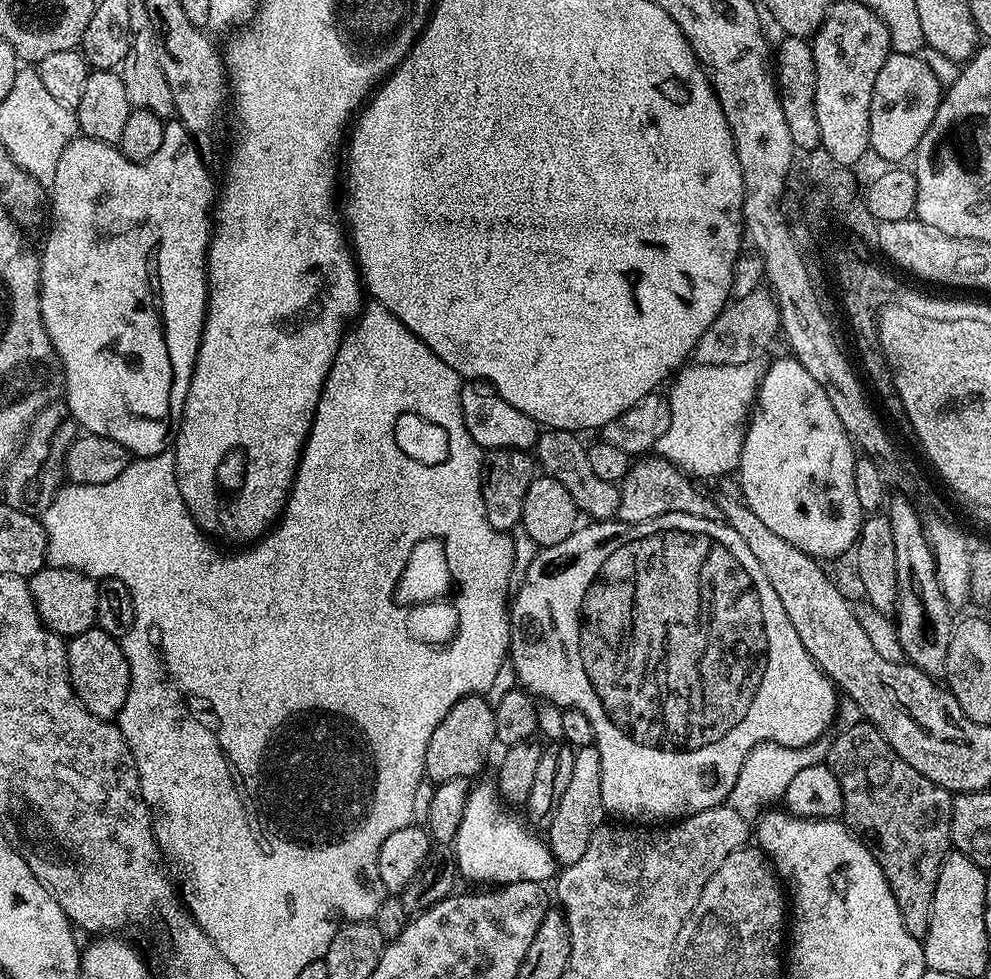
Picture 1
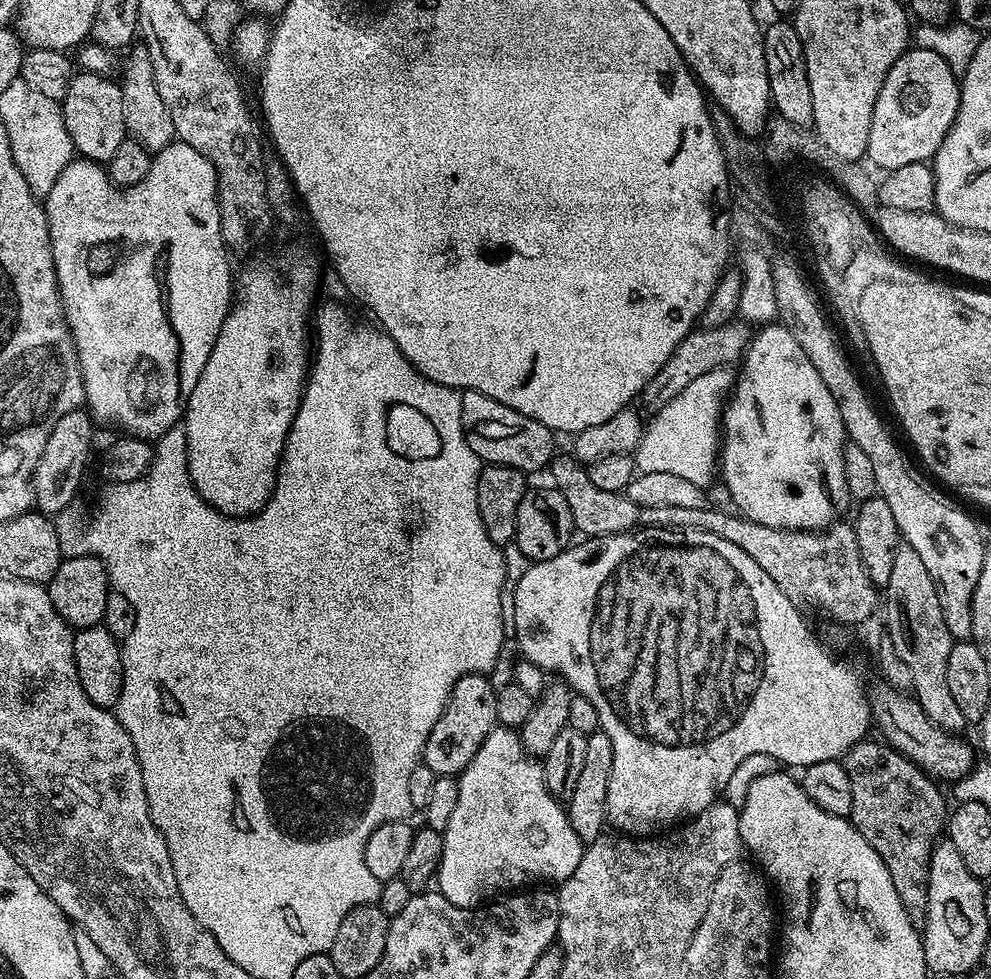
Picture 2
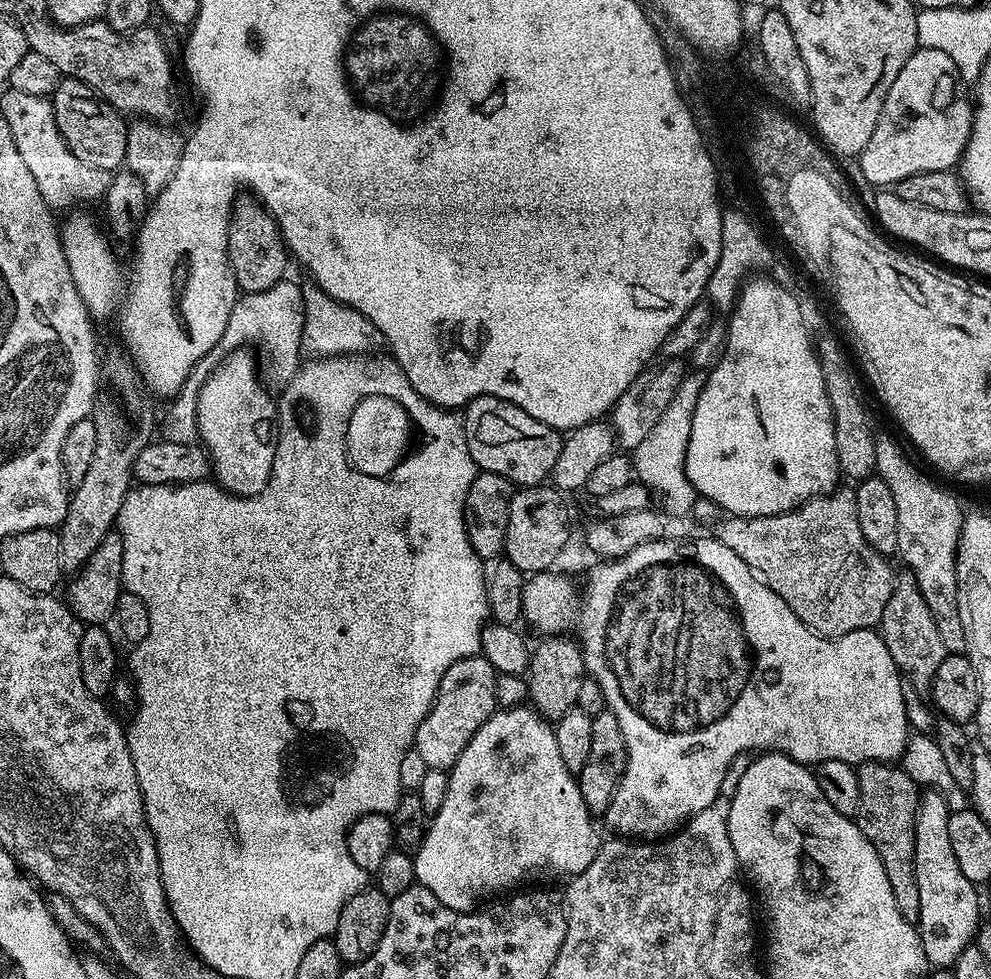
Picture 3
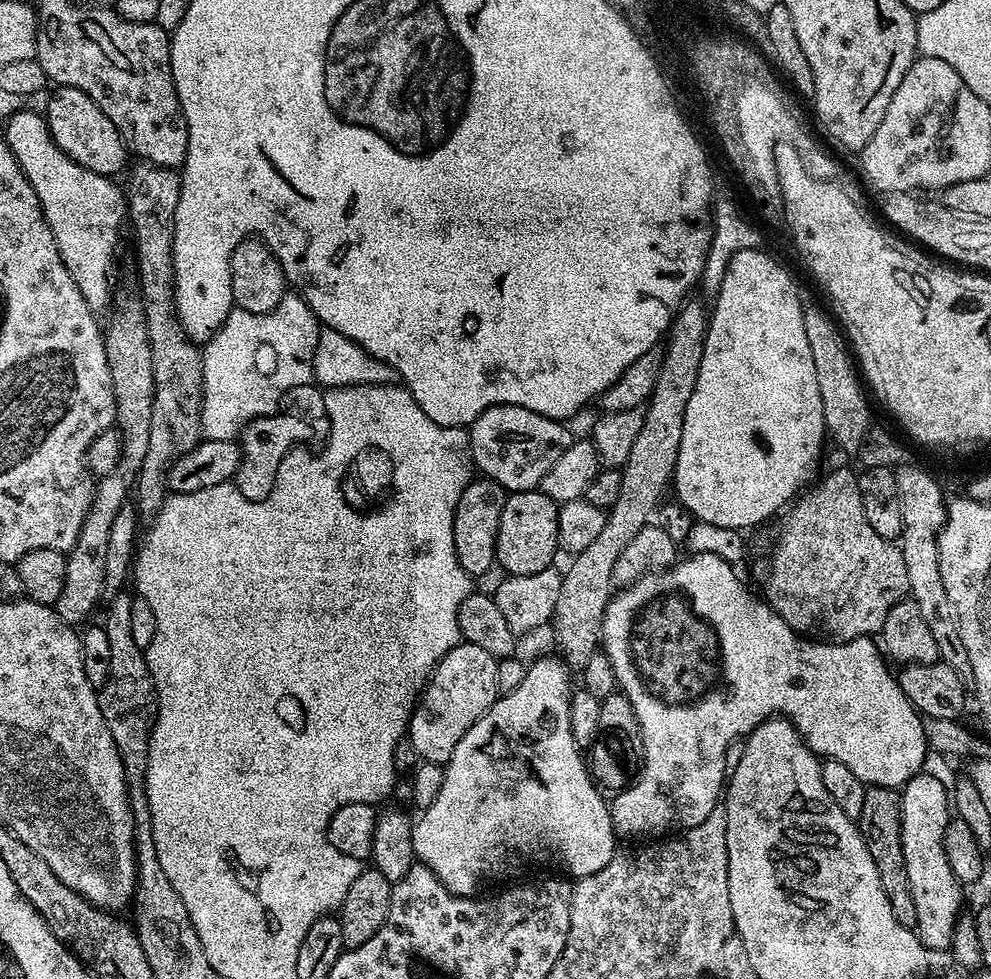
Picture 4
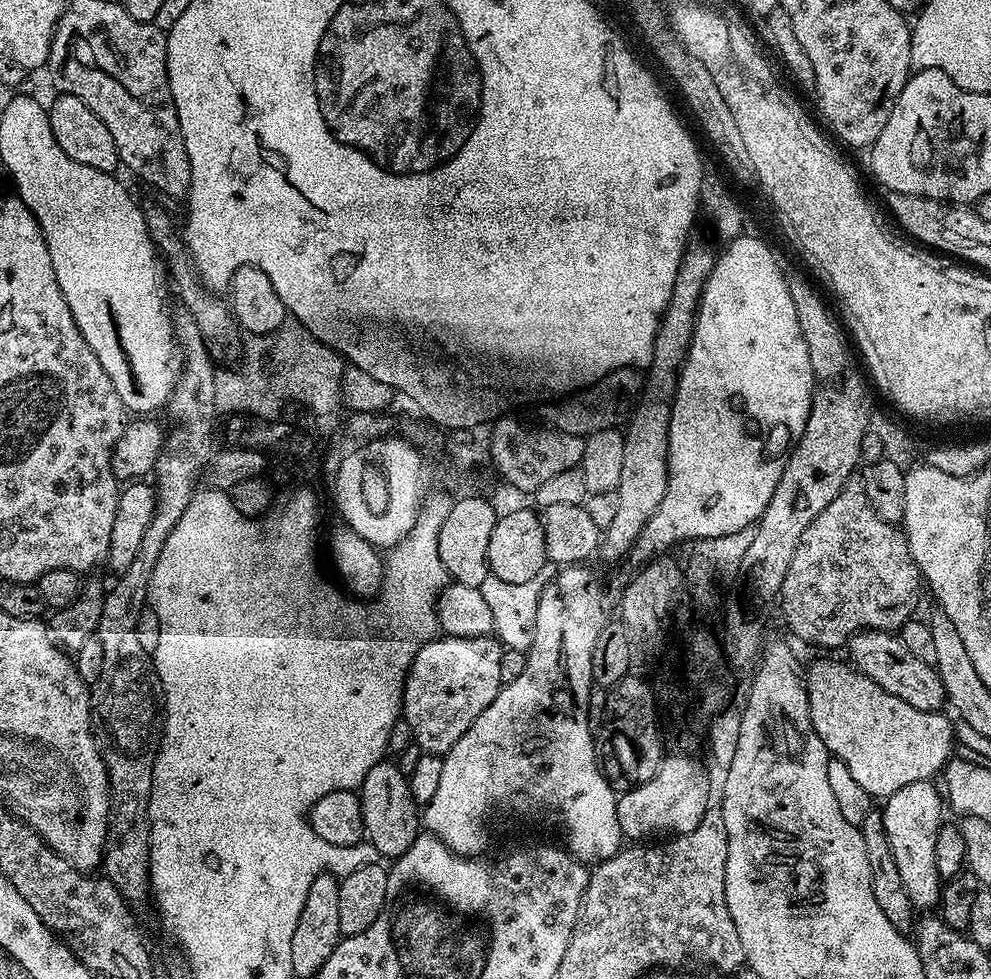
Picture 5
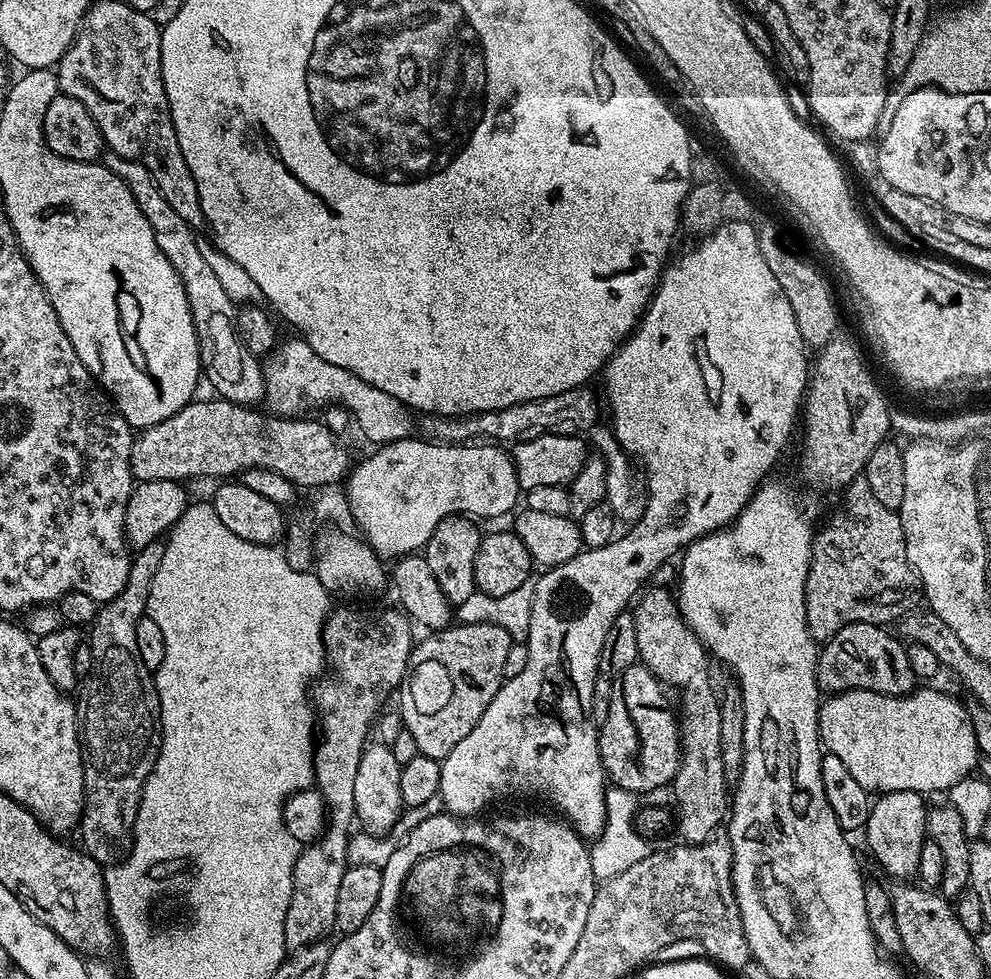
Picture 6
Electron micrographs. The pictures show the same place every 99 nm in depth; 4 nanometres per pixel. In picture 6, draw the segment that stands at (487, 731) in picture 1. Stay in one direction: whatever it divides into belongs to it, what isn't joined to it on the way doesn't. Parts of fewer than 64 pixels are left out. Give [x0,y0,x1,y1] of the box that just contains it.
[398,623,514,761]

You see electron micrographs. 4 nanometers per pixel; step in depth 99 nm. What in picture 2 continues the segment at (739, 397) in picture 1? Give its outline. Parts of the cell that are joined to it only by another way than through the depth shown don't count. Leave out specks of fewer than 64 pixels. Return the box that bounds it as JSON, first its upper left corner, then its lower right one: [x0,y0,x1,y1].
[634,367,734,489]

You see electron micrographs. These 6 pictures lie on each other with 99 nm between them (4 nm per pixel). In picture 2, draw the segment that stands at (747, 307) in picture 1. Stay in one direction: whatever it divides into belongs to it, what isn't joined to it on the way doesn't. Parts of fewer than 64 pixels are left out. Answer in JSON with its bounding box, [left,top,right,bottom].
[640,322,752,412]

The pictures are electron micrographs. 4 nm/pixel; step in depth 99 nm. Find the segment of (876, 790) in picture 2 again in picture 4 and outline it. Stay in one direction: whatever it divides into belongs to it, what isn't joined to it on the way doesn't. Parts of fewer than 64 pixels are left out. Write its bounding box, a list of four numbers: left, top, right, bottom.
[858,787,918,929]

